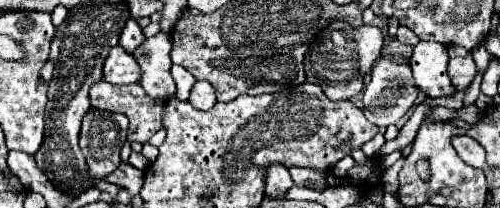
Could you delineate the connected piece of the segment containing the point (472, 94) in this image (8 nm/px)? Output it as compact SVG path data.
M477 72L477 76L475 76L475 80L473 80L473 84L469 86L469 88L466 89L465 94L465 106L469 106L471 104L475 104L477 98L479 97L481 93L481 78L483 78L483 74L479 74Z

